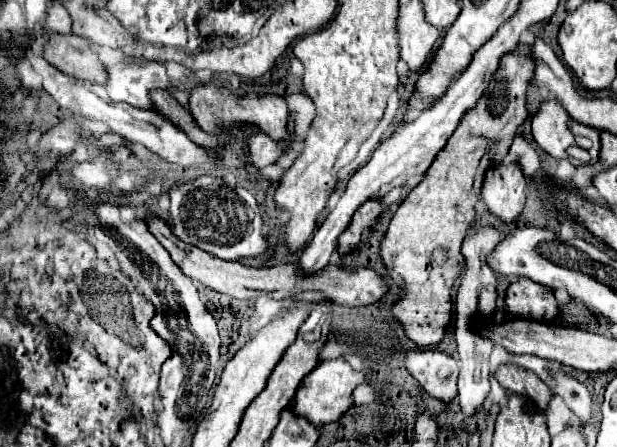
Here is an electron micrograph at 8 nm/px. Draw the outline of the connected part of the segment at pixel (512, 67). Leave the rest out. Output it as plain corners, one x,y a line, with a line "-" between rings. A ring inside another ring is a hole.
519,45
517,51
501,59
501,67
489,89
483,93
481,101
477,101
477,107
465,113
461,125
427,169
423,181
409,191
405,201
401,201
381,241
379,255
387,275
393,285
403,291
401,299
391,307
393,315
403,325
405,335
421,349
437,347
451,323
451,287
463,269
461,263
465,263
461,245
475,223
479,191
489,213
503,223
515,223
523,211
525,177
519,165
499,163
505,159
517,127
527,119
525,91
535,67
529,59
529,51
529,45

